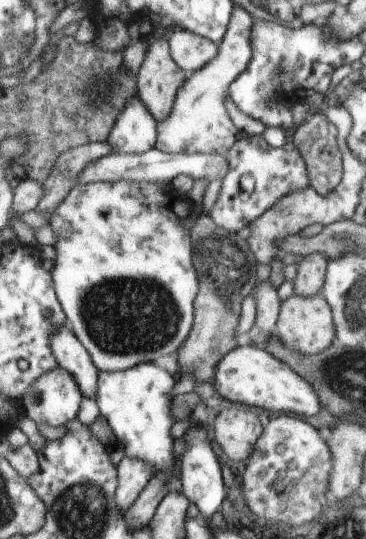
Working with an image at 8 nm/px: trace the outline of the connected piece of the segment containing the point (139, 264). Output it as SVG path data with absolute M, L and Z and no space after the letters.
M120 180L117 182L92 182L86 185L76 184L68 195L55 207L49 218L49 225L56 236L54 249L56 258L50 271L54 278L55 293L67 314L67 324L72 333L90 354L93 364L99 371L117 372L144 362L152 362L158 357L174 353L190 333L192 327L192 301L198 295L198 275L192 263L192 239L190 239L190 221L184 221L176 215L173 190L167 192L160 184Z

